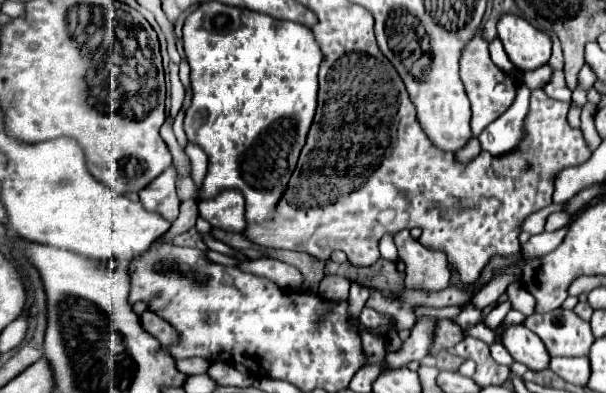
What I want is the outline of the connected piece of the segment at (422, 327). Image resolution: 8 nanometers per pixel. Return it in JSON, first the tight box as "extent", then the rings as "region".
{"extent":[385,318,435,368],"region":[[[429,318],[417,320],[417,324],[411,328],[411,336],[403,342],[403,346],[397,352],[385,354],[385,366],[401,368],[413,360],[419,362],[421,358],[425,358],[431,346],[433,326],[435,326],[435,320],[429,320]]]}

